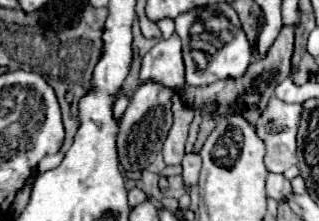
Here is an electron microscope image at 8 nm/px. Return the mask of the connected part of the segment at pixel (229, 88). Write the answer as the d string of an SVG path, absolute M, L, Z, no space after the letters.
M297 24L291 26L283 26L277 40L273 42L273 46L269 48L265 58L253 58L247 74L241 78L227 78L227 80L219 80L213 86L183 86L181 88L181 96L183 100L187 100L187 104L191 108L197 106L205 106L209 102L219 102L221 104L221 114L229 112L243 112L243 116L247 116L247 120L251 120L253 124L257 124L259 116L263 114L263 110L267 108L269 98L275 92L275 86L281 84L287 76L291 76L293 68L291 68L291 56L293 56L293 42L295 42L295 28Z

